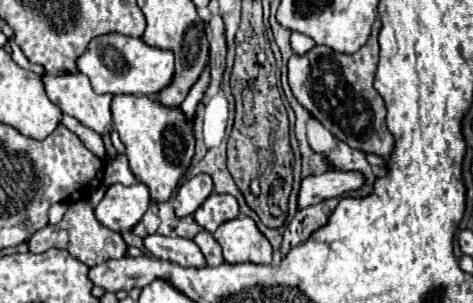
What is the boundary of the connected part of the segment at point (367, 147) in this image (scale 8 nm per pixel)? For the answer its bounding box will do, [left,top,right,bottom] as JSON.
[288,20,394,158]

